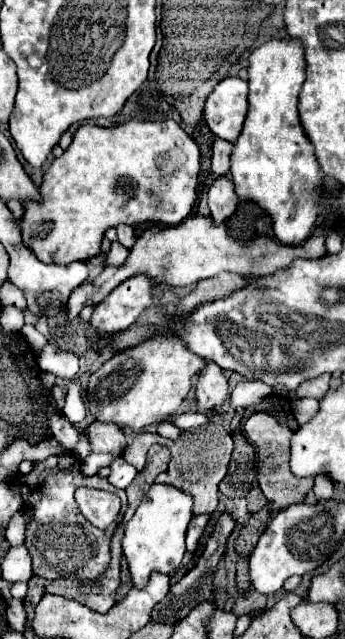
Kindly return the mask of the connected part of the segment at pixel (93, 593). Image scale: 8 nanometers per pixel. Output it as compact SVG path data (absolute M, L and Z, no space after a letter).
M123 519L120 524L123 525L122 530L115 530L113 538L111 538L111 554L113 554L113 560L111 560L111 566L107 568L107 572L103 574L103 578L91 582L91 584L81 584L81 582L75 582L71 578L61 578L61 580L53 580L53 582L41 582L43 578L37 578L33 576L31 582L29 582L29 592L27 592L27 598L23 602L39 602L39 598L45 594L45 592L51 592L51 594L61 594L61 596L67 596L67 598L75 598L79 602L85 602L85 606L91 606L95 612L109 612L109 608L115 604L115 592L121 584L121 560L123 560L123 550L121 550L121 540L123 540L123 529L127 522L123 524Z

